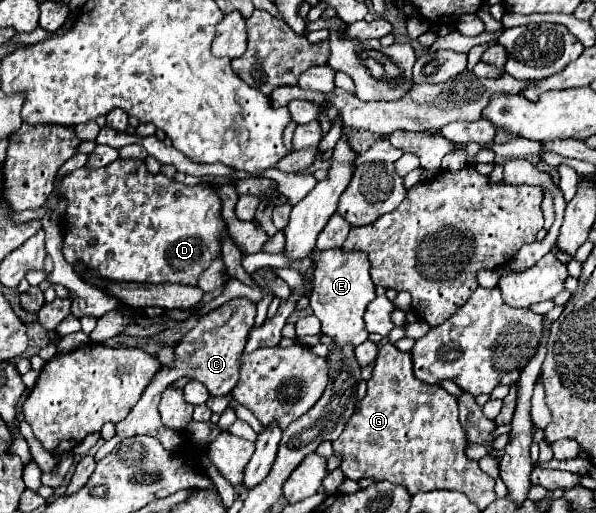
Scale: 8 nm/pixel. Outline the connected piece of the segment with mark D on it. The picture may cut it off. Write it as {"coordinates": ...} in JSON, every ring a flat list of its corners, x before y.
{"coordinates":[[115,160,109,166,99,168,99,170,79,168,79,170,71,172,69,176,63,178,59,192,69,200,67,214,65,214,67,234,65,234,65,240,63,240,63,256,69,264,83,262,89,268,89,274,93,274,93,276,101,276,101,278,115,280,115,282,147,282,147,284,167,284,167,282,171,282,171,284,183,284,183,286,197,286,197,280,199,280,201,272,207,270,209,264,221,256,221,236,227,230,227,222,221,216,221,198,219,198,219,188,217,186,209,186,209,184,185,186,181,182,169,180,163,174,157,174,157,176,149,174,143,160]]}

